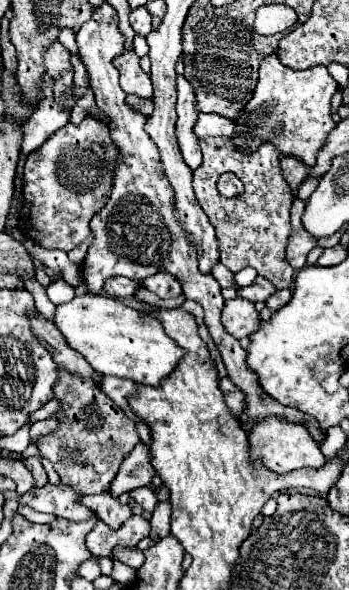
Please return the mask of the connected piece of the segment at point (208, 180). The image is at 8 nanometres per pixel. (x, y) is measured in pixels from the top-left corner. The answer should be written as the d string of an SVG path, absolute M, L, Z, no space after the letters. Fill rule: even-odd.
M201 138L203 164L193 174L195 198L207 214L209 222L215 226L215 236L219 242L219 260L237 274L239 270L251 266L259 276L273 282L277 290L291 288L295 270L285 260L285 244L291 232L289 208L293 202L291 190L281 176L279 152L271 144L263 144L257 152L247 154L235 150L231 138ZM223 172L233 172L241 178L245 190L237 198L225 198L217 192L217 178Z

